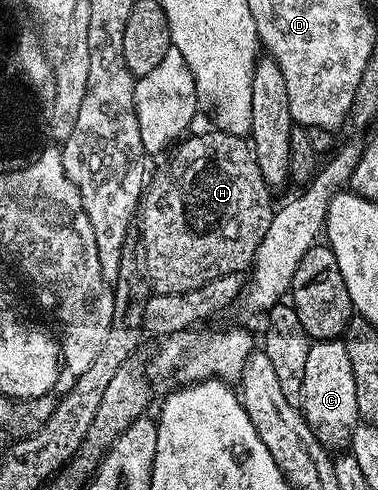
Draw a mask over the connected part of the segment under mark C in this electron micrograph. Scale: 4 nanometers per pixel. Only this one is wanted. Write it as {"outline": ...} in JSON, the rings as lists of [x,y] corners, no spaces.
{"outline":[[[317,339],[309,346],[307,371],[299,394],[299,409],[309,424],[318,444],[330,449],[350,444],[353,431],[359,425],[355,381],[349,366],[349,347],[341,339]]]}

